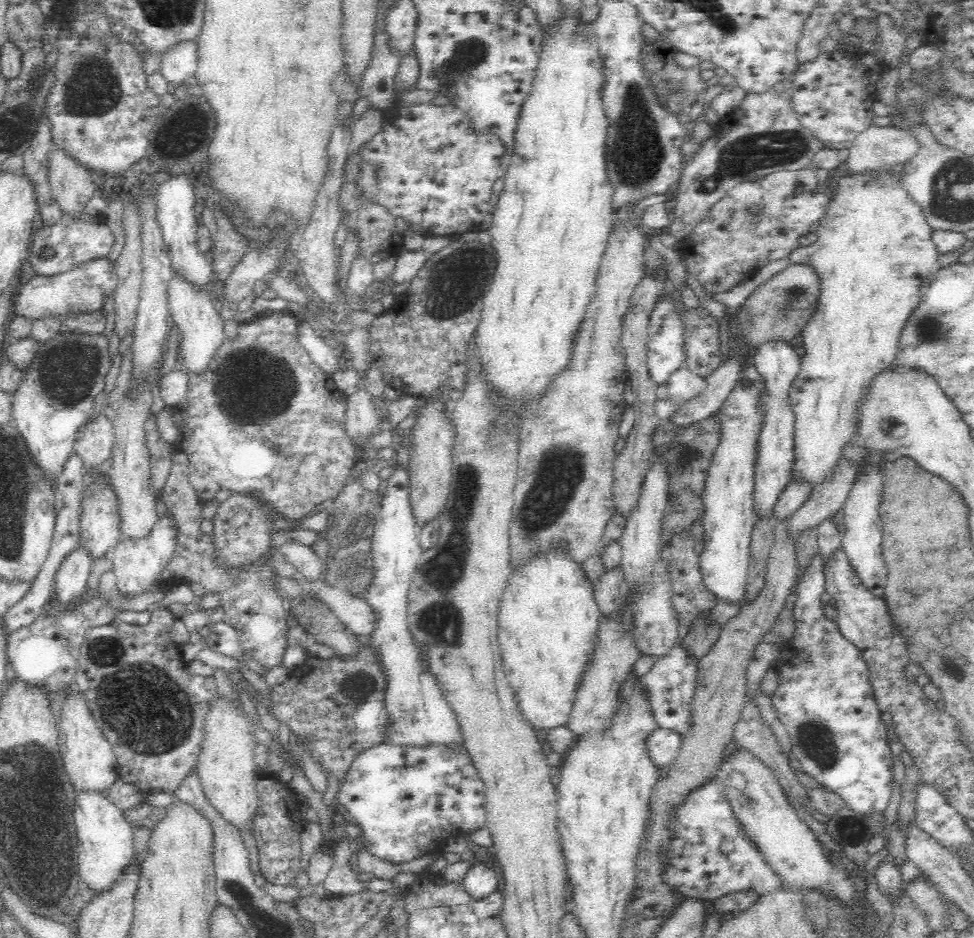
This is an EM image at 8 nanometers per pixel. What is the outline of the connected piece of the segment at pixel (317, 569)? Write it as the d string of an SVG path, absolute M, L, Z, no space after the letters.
M290 540L280 546L280 553L294 566L304 580L314 582L323 578L325 567L314 554L311 546Z

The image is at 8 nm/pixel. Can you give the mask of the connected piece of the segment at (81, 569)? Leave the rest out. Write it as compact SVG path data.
M78 546L64 558L55 575L55 590L58 602L66 608L73 606L86 592L86 584L95 564L92 552Z

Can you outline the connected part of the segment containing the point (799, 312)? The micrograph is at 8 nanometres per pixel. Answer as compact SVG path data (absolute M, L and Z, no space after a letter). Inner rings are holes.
M790 263L788 267L776 273L772 278L757 287L750 296L737 310L734 316L734 323L730 327L735 328L735 323L738 323L737 328L740 329L742 335L746 337L746 344L752 348L756 348L759 344L766 342L768 339L788 339L791 340L794 336L801 334L802 329L807 322L813 318L813 315L818 308L818 300L821 293L821 280L816 274L812 266L798 263Z

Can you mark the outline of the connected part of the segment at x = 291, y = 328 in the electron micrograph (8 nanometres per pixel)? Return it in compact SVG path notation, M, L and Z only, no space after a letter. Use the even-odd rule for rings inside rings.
M291 306L283 310L258 313L254 320L242 322L233 337L225 335L222 344L216 348L214 354L211 354L210 360L201 371L184 369L188 377L188 390L186 396L178 404L170 406L172 413L170 420L178 429L174 444L177 450L186 453L189 458L189 481L202 502L213 500L216 494L222 490L234 493L254 493L254 495L260 495L262 499L266 499L266 503L272 503L272 507L279 512L279 515L292 523L296 518L312 514L318 505L334 499L348 484L350 470L358 462L358 453L356 453L358 452L358 441L352 435L348 435L348 431L346 431L347 394L336 387L332 375L324 372L316 362L313 362L306 349L300 345L298 328L301 327L301 324L296 318L296 309Z

